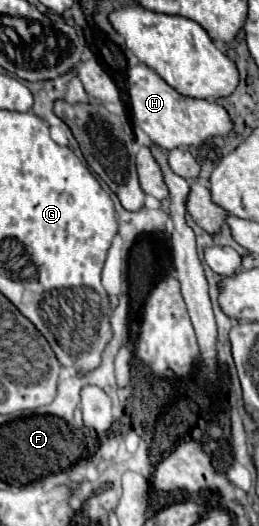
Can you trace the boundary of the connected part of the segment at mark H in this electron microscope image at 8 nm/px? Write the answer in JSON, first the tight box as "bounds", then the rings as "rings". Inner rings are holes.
{"bounds":[128,64,232,150],"rings":[[[138,64],[128,70],[128,96],[132,122],[140,126],[156,146],[162,146],[166,150],[196,146],[206,142],[210,136],[224,136],[232,130],[228,112],[222,106],[218,106],[216,102],[182,96],[146,64]]]}

